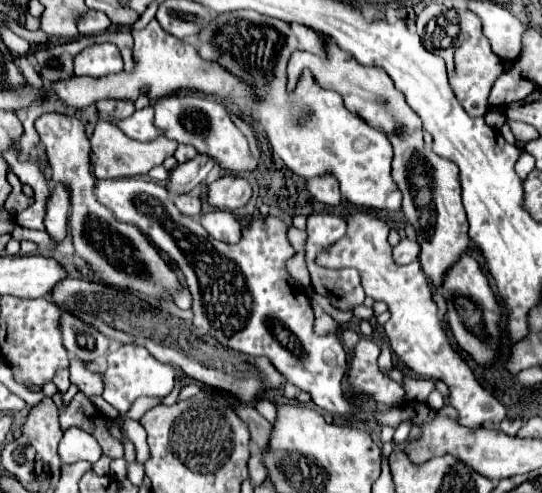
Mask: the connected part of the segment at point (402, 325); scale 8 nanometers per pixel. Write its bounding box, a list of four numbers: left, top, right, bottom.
[317,211,505,429]

